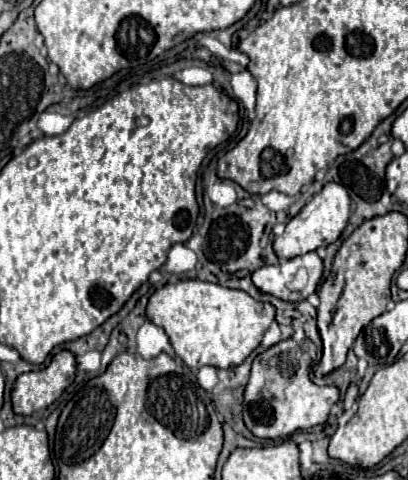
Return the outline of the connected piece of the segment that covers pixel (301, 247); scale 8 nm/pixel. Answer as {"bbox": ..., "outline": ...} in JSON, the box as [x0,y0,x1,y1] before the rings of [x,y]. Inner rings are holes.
{"bbox":[273,182,351,260],"outline":[[[337,182],[325,184],[323,190],[319,194],[315,194],[313,200],[307,202],[297,216],[291,218],[285,232],[275,238],[273,250],[279,256],[279,260],[289,260],[289,258],[307,254],[311,250],[317,250],[319,246],[329,246],[331,242],[335,242],[347,226],[349,208],[351,208],[351,198],[349,198],[347,190]]]}

